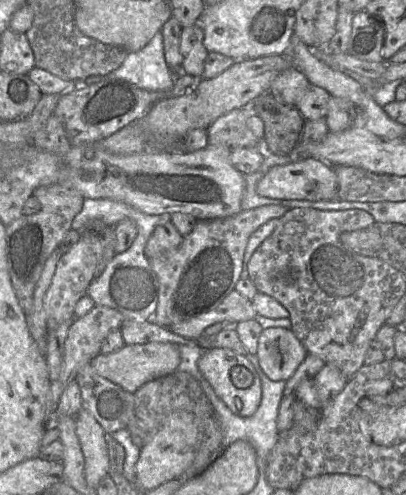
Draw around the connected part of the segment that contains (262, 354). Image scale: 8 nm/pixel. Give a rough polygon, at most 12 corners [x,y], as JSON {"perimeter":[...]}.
{"perimeter":[[291,329],[261,332],[263,373],[288,381],[308,355]]}

